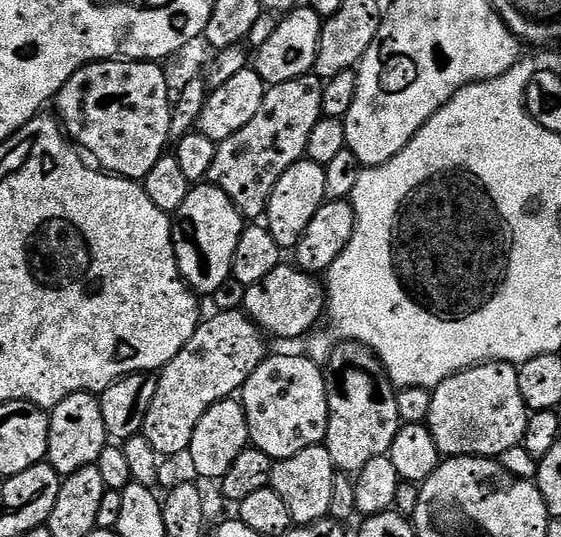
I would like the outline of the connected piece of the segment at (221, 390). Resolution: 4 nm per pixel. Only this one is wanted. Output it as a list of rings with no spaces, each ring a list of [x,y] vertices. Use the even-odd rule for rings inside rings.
[[[234,309],[224,313],[216,312],[214,316],[200,323],[189,343],[185,343],[185,347],[177,351],[174,359],[164,365],[158,374],[157,391],[153,395],[153,403],[149,403],[141,435],[149,439],[149,443],[153,443],[155,450],[164,458],[175,457],[178,453],[186,454],[191,448],[193,431],[197,431],[197,423],[201,423],[201,415],[205,415],[213,403],[234,398],[242,390],[249,375],[253,375],[264,357],[268,356],[268,342],[263,330],[257,328],[246,313]]]

